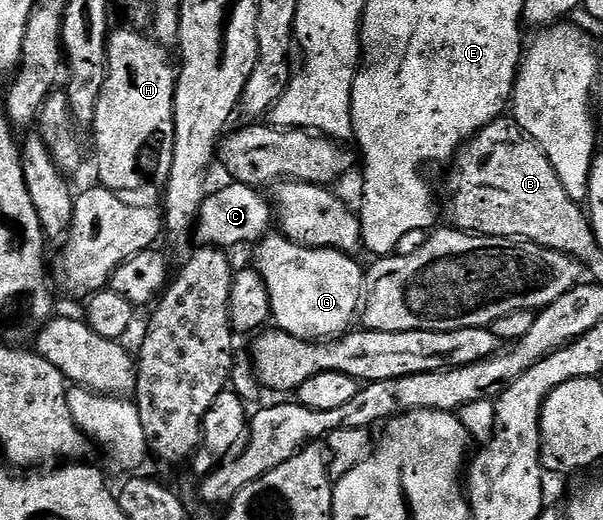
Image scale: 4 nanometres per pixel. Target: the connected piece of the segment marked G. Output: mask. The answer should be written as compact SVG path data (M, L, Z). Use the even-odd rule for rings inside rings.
M282 234L264 236L254 252L254 267L271 289L273 320L274 323L279 323L276 325L282 331L300 336L303 340L322 340L324 342L352 331L354 324L351 323L354 322L358 312L360 315L361 305L365 300L365 268L355 261L354 255L338 252L332 248L310 248L295 244L288 236Z

